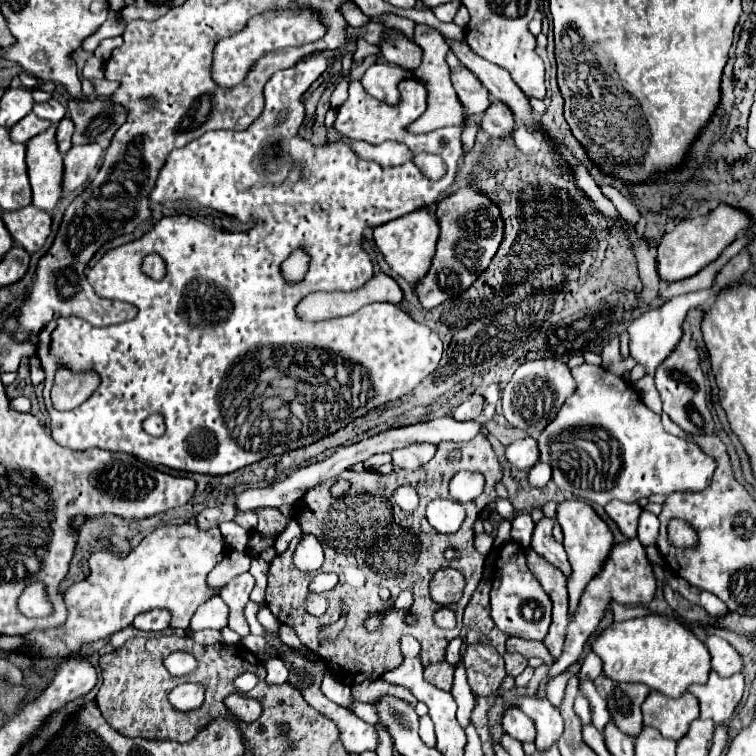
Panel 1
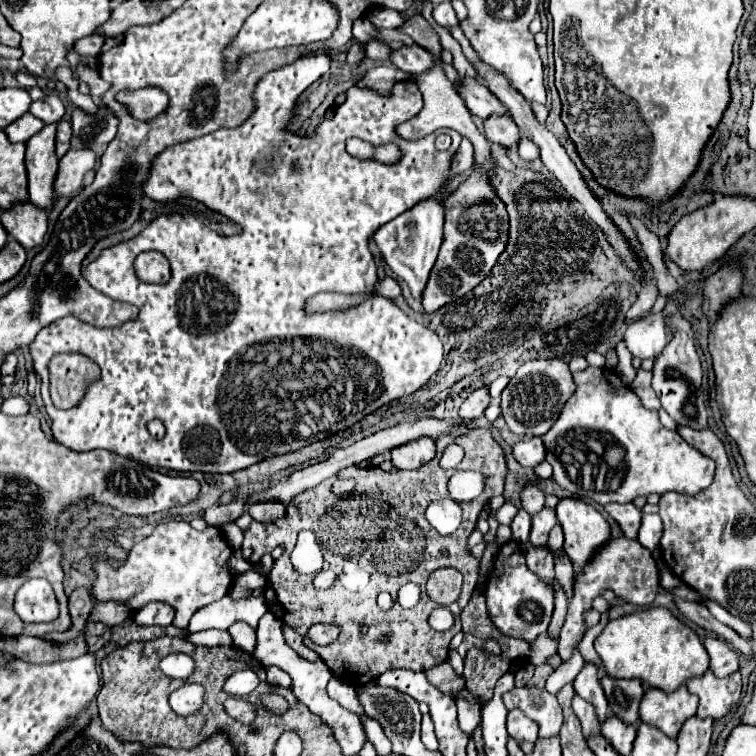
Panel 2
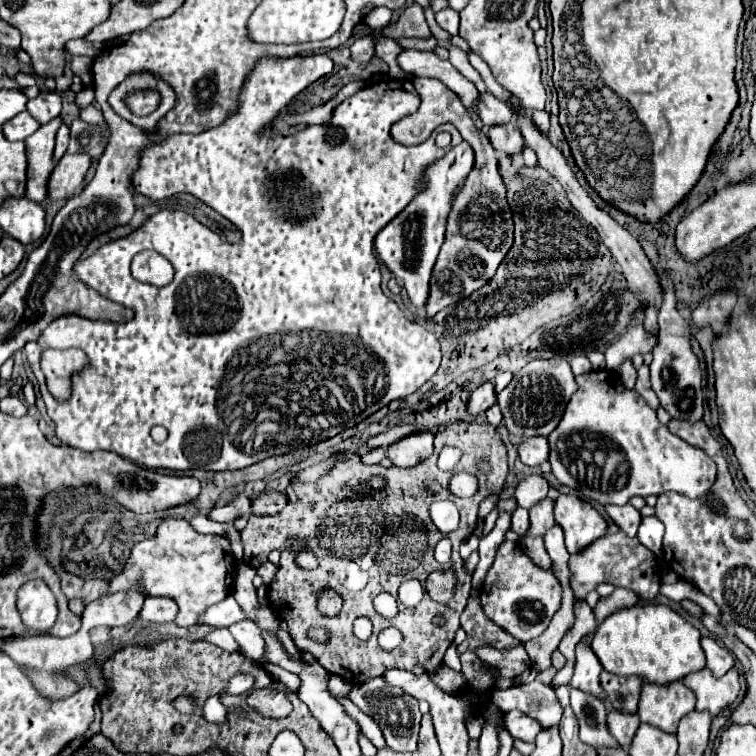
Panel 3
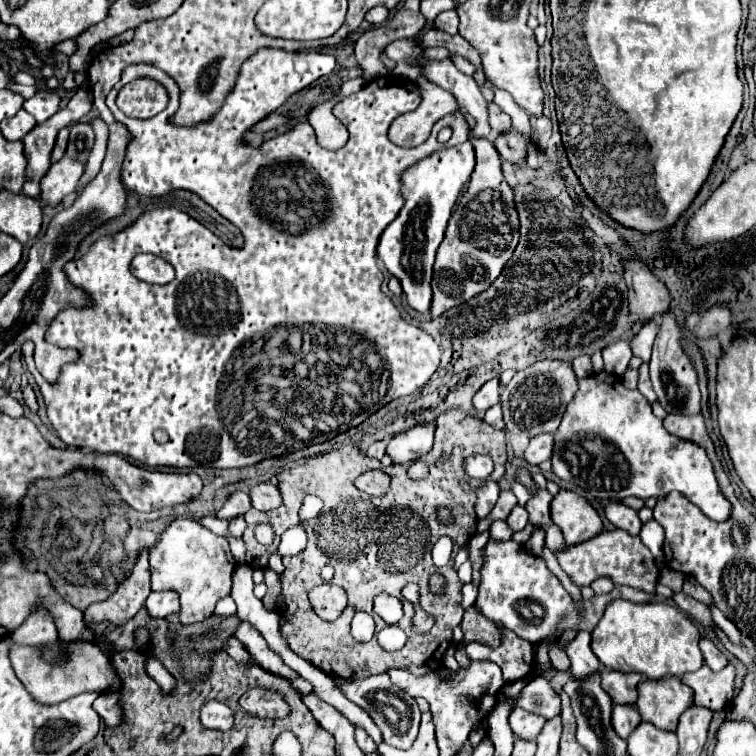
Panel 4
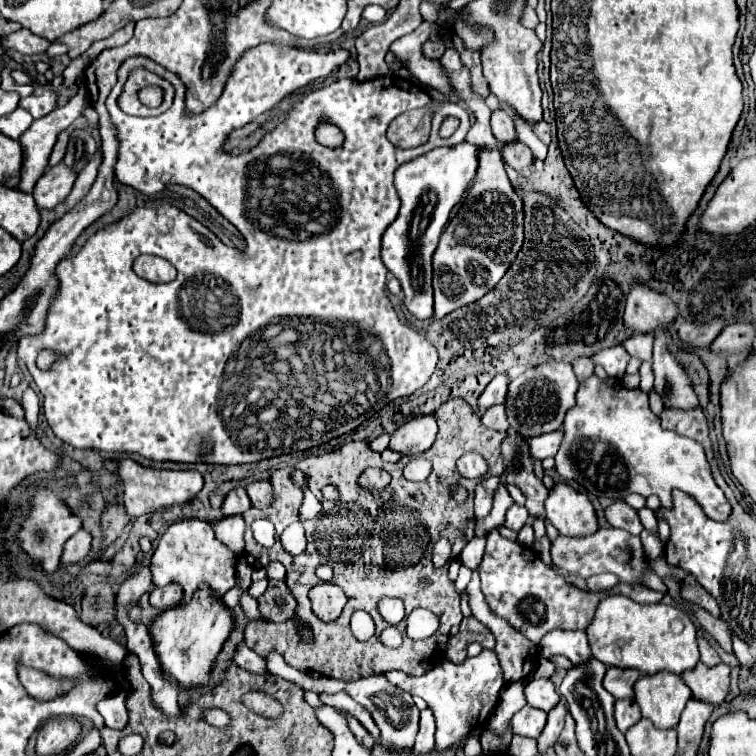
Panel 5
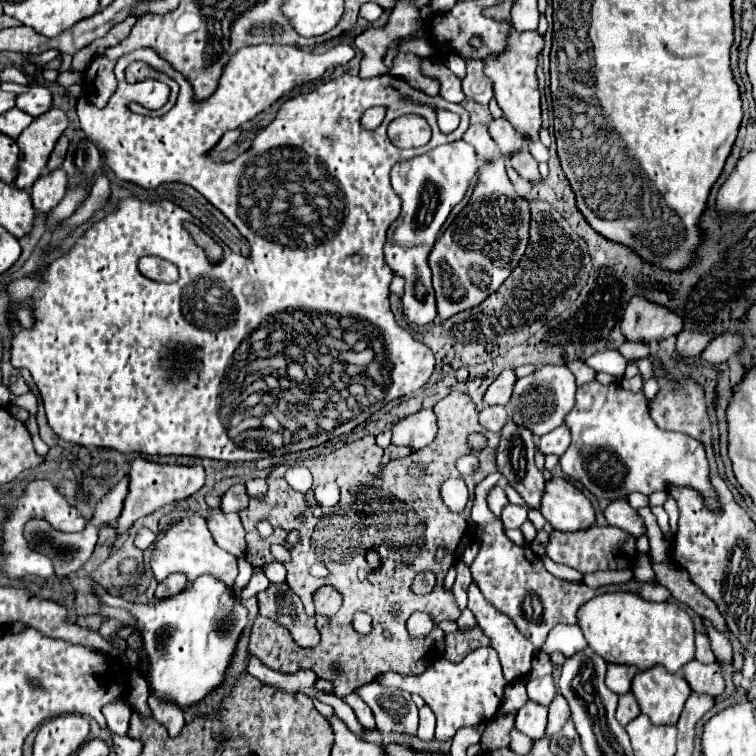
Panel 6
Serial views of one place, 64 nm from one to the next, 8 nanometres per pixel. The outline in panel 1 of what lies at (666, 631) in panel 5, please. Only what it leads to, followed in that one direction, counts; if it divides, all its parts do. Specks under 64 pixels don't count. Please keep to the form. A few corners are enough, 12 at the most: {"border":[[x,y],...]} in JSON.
{"border":[[676,618],[608,626],[594,642],[610,680],[668,698],[706,684],[708,648]]}

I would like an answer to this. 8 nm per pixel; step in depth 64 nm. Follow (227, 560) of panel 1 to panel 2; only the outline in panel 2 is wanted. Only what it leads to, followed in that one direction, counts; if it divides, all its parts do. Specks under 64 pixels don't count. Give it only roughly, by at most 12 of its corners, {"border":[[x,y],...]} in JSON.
{"border":[[236,550],[228,558],[230,574],[238,576],[242,572],[252,570],[252,564]]}

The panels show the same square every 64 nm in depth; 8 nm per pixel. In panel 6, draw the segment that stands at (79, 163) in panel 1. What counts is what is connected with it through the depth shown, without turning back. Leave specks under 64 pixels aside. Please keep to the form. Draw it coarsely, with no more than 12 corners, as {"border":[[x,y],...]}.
{"border":[[62,168],[46,172],[32,186],[38,212],[50,212],[68,190]]}

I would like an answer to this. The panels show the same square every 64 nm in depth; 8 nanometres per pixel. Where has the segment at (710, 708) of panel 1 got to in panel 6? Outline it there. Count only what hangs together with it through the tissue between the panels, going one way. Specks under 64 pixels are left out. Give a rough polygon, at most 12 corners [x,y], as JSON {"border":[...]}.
{"border":[[688,662],[682,676],[692,692],[724,694],[722,664]]}

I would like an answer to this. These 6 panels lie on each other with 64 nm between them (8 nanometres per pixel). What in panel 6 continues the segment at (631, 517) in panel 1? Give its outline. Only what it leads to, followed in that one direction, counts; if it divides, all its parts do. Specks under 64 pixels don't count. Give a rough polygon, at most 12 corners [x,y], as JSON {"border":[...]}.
{"border":[[618,498],[608,504],[604,516],[634,538],[646,528],[638,512]]}

